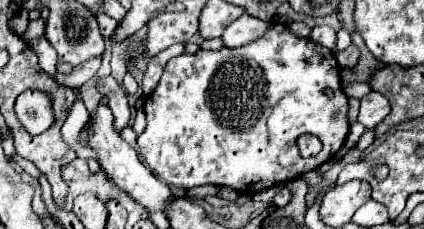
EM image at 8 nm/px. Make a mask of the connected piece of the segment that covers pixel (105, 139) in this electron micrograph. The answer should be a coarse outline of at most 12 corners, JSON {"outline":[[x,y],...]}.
{"outline":[[108,106],[92,114],[102,170],[142,206],[162,212],[174,194],[116,134]]}

